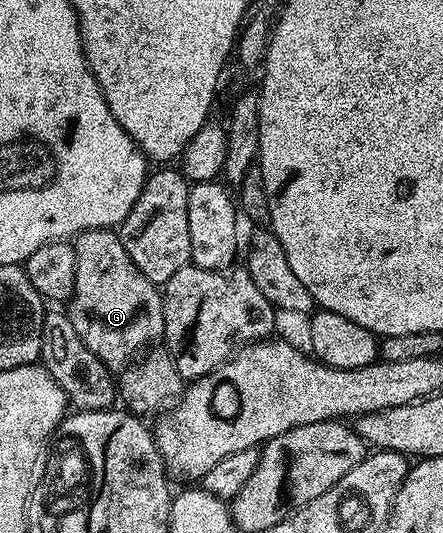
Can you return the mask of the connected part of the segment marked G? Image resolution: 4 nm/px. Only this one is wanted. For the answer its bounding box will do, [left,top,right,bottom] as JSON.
[66,229,164,372]

